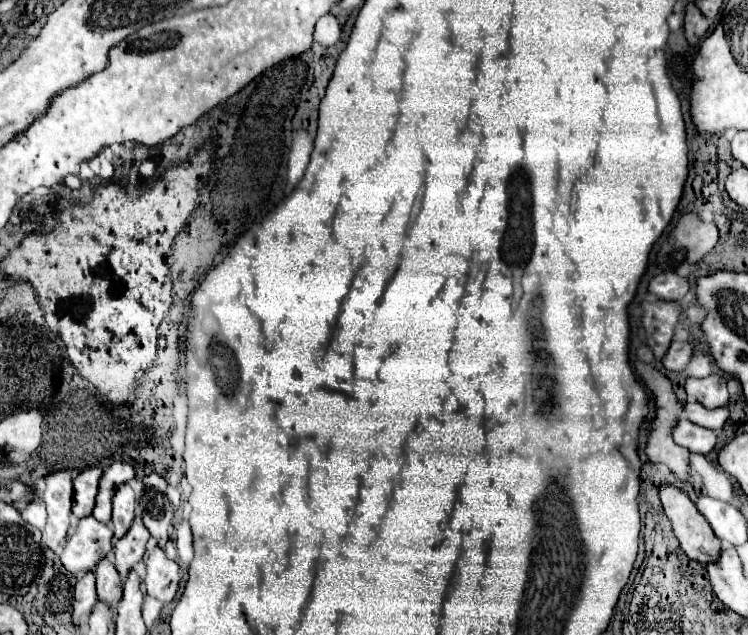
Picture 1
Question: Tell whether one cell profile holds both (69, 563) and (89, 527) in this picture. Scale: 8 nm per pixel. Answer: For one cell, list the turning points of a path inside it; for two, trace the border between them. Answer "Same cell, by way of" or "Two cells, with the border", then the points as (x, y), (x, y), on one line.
Same cell, by way of (80, 561)

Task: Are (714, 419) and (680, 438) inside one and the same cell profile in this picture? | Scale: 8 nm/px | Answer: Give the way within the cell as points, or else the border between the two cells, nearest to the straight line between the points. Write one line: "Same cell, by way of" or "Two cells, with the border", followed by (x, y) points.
Two cells, with the border (683, 415), (686, 418), (688, 418), (688, 420), (691, 420), (692, 422), (698, 424), (698, 426), (703, 426), (704, 428), (715, 430), (718, 434)

